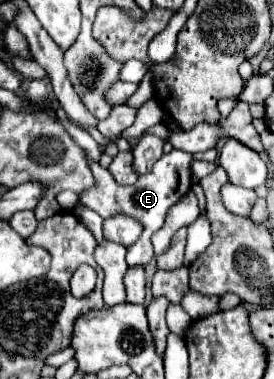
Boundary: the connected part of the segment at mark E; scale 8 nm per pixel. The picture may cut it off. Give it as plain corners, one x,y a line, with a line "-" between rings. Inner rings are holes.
173,149
169,153
163,153
163,157
155,163
153,171
147,175
141,175
133,185
123,187
117,185
117,181
113,181
111,173
107,169
103,169
97,161
93,161
89,155
87,163
91,167
91,173
95,177
95,183
91,187
87,187
81,195
79,195
79,205
93,209
95,213
99,213
101,217
111,217
113,213
129,213
131,217
135,217
137,221
143,223
143,233
137,239
137,243
133,243
127,249
127,263
129,267
147,267
147,263
155,257
153,253
153,245
151,245
151,235
161,229
163,221
165,221
165,213
169,211
169,207
173,207
189,189
191,189
191,171
189,171
189,163
191,163
191,155
179,149
-
179,175
185,175
183,179
183,191
179,187

